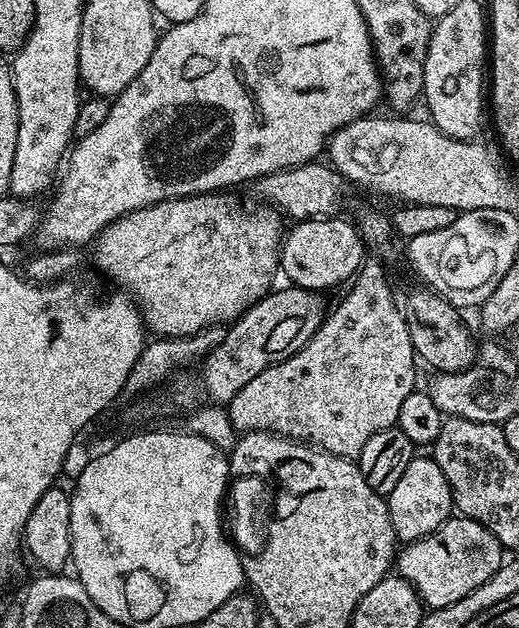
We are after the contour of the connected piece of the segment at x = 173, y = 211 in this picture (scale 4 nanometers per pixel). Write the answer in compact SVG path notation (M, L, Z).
M218 191L216 193L200 193L194 197L176 197L170 201L160 201L154 205L148 205L142 209L126 213L124 217L115 219L97 234L95 244L92 246L92 248L94 247L94 263L121 288L118 290L124 291L136 302L150 334L156 335L158 338L190 337L192 333L198 333L206 325L232 323L242 313L246 313L259 299L266 297L274 288L273 276L278 276L281 259L281 242L283 240L283 228L281 229L282 214L272 207L248 209L247 206L240 205L235 198L229 196L233 195L225 191Z

